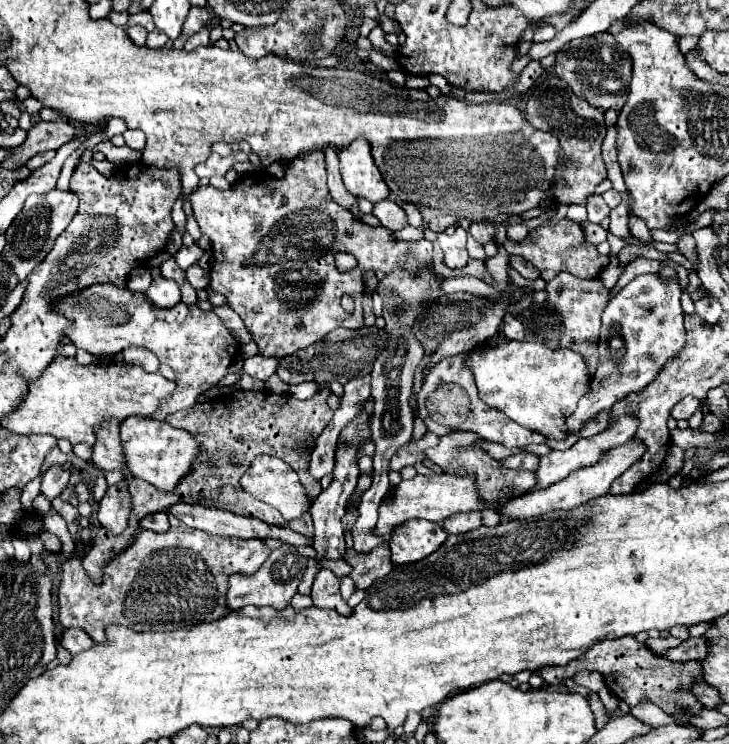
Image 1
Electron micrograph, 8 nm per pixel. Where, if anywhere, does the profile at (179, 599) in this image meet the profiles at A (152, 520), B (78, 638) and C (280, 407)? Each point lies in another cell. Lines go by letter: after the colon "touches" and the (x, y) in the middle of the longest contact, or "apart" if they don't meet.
A: touches (153, 531)
B: touches (81, 630)
C: touches (105, 563)

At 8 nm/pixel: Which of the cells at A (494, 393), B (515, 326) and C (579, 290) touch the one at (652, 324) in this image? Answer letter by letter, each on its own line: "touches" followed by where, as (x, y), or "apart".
A: touches (577, 405)
B: apart
C: touches (598, 337)

